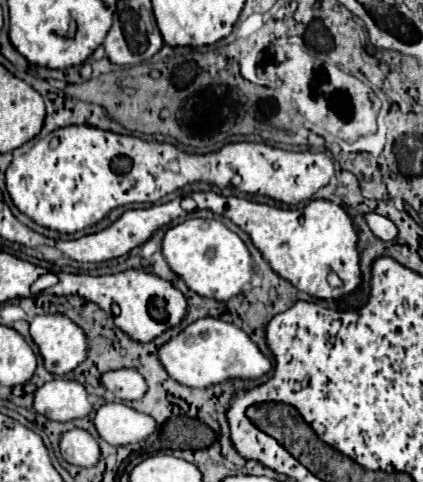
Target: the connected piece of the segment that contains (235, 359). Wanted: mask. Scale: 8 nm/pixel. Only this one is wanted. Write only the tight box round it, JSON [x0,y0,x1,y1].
[160,317,272,387]

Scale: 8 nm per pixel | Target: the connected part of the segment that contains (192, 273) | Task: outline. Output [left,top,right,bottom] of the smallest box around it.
[162,219,254,301]

